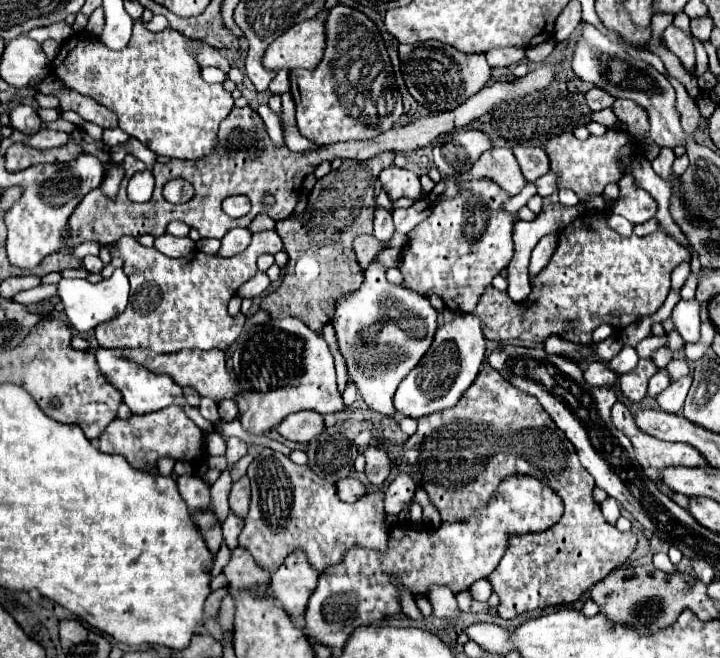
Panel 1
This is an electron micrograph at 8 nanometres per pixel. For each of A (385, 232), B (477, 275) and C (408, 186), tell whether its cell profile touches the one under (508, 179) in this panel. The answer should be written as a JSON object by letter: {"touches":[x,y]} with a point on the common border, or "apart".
{"A":"apart","B":{"touches":[489,180]},"C":"apart"}

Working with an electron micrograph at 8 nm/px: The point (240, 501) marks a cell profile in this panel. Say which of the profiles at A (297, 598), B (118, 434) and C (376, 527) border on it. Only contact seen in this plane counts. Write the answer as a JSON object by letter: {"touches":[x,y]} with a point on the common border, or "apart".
{"A":"apart","B":"apart","C":{"touches":[250,496]}}

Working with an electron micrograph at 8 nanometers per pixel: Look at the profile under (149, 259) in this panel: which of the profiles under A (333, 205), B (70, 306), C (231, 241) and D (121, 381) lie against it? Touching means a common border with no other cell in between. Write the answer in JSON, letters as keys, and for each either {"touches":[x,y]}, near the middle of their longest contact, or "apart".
{"A":{"touches":[279,237]},"B":{"touches":[127,301]},"C":{"touches":[238,252]},"D":{"touches":[111,348]}}

